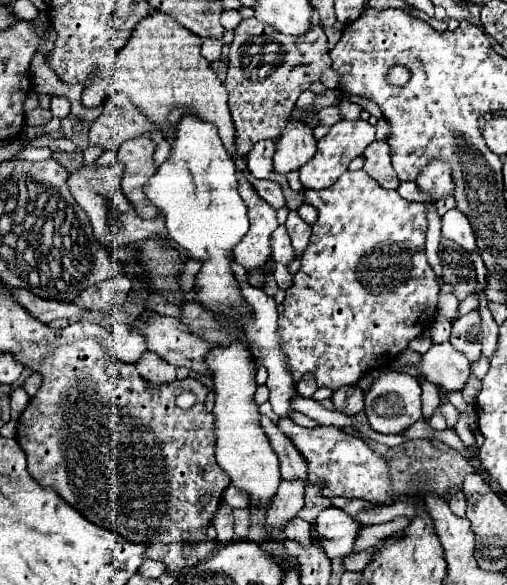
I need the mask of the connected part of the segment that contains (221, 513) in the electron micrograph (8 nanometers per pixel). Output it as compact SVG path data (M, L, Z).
M220 503L218 507L218 515L214 517L214 529L216 529L216 541L218 543L230 543L236 539L234 535L234 515L232 515L232 507L228 503Z

